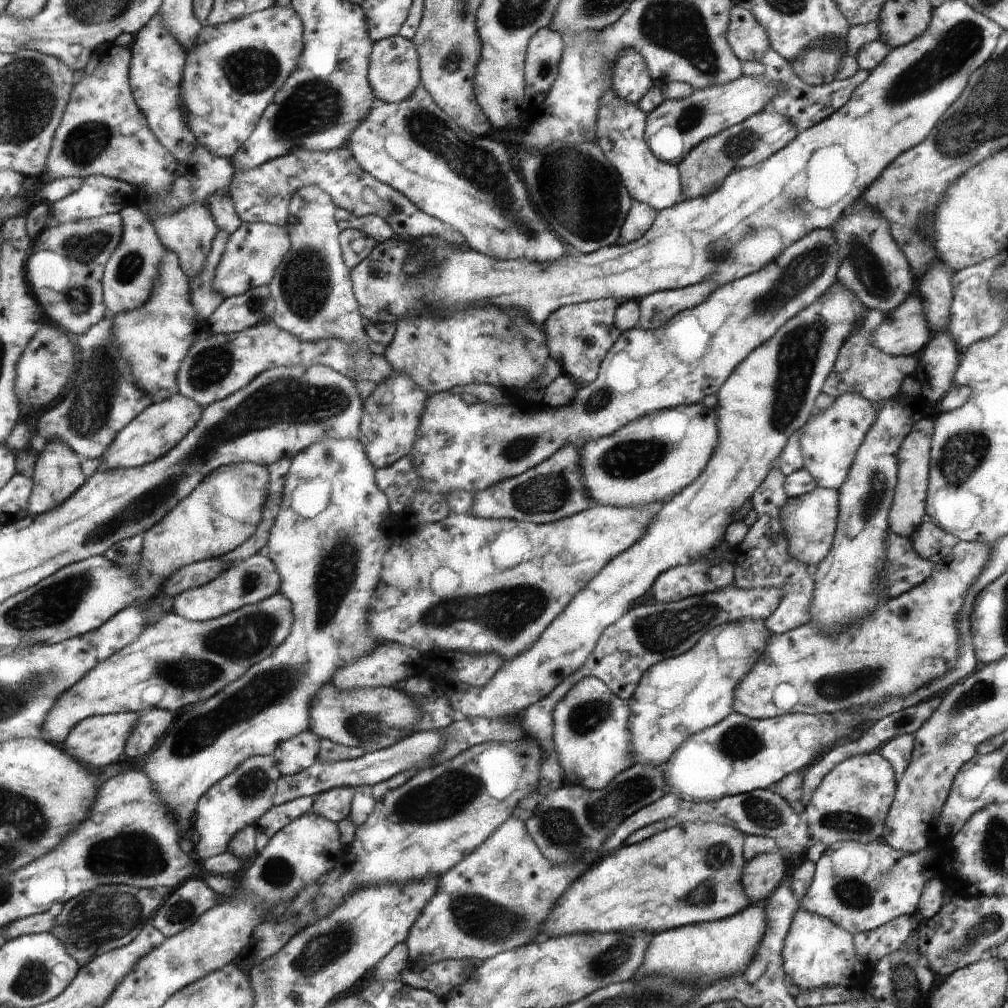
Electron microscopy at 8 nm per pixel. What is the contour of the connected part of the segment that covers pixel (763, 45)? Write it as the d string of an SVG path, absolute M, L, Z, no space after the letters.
M734 6L731 13L729 45L742 63L757 60L770 49L766 32L748 10Z

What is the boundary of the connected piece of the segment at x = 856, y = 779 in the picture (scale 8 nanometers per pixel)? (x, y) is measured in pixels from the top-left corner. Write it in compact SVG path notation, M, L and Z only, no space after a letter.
M878 750L840 762L822 778L805 808L811 838L828 848L843 841L861 844L878 841L880 834L885 832L890 804L897 792L894 772L893 766Z

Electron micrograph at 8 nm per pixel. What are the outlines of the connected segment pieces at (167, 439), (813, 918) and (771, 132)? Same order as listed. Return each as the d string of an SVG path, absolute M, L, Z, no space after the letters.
M182 394L165 402L155 403L126 428L106 452L103 459L108 465L108 470L120 471L146 467L148 464L170 455L170 452L173 452L186 439L186 436L197 428L203 415L204 408Z
M800 906L785 939L784 970L792 986L816 989L838 985L850 987L854 978L858 978L867 969L857 957L853 934L833 924L828 918Z
M763 111L707 139L699 147L695 147L681 164L677 165L680 170L681 184L684 186L683 197L694 199L698 196L709 195L721 187L735 170L765 163L782 148L793 143L798 134L796 126L785 115Z

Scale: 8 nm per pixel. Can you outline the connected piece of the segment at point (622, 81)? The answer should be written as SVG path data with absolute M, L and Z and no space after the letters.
M622 52L616 61L616 72L613 74L611 90L621 100L638 105L646 92L654 86L652 74L640 53Z

